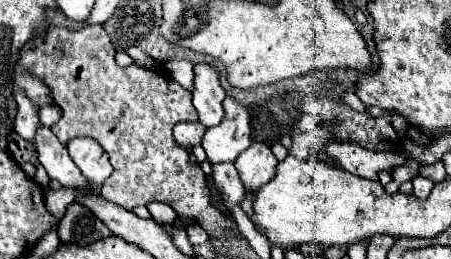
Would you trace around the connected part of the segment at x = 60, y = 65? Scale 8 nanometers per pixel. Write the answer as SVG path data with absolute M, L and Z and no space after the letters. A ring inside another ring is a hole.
M48 26L42 34L34 34L24 48L20 50L22 58L30 54L34 60L28 64L24 60L18 60L18 64L28 70L34 78L40 78L48 88L50 88L50 98L52 104L62 110L60 120L52 126L54 136L66 144L68 140L76 136L90 136L100 142L100 146L108 152L110 164L114 168L114 174L104 182L100 194L114 202L124 206L126 210L132 210L136 206L146 206L152 200L156 202L166 202L170 204L180 218L188 218L190 222L196 222L212 238L244 238L238 232L238 226L230 216L224 216L218 208L210 204L210 188L206 182L204 172L196 162L190 160L188 150L180 148L174 144L172 138L172 128L178 122L188 122L188 120L198 120L196 108L192 106L192 94L184 86L180 86L176 80L172 80L166 74L158 74L154 70L138 68L136 64L128 68L120 68L114 62L114 46L104 34L102 26L86 26L78 32L72 32L68 28L58 28L58 26Z

